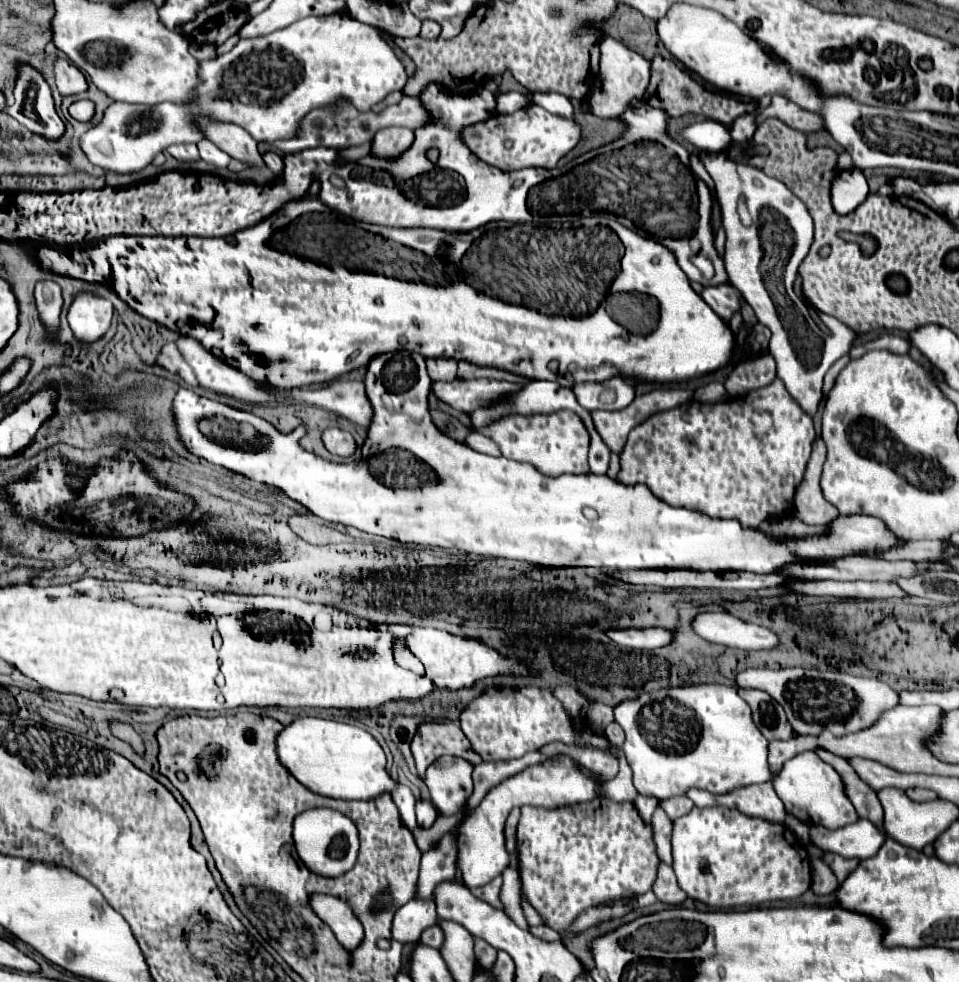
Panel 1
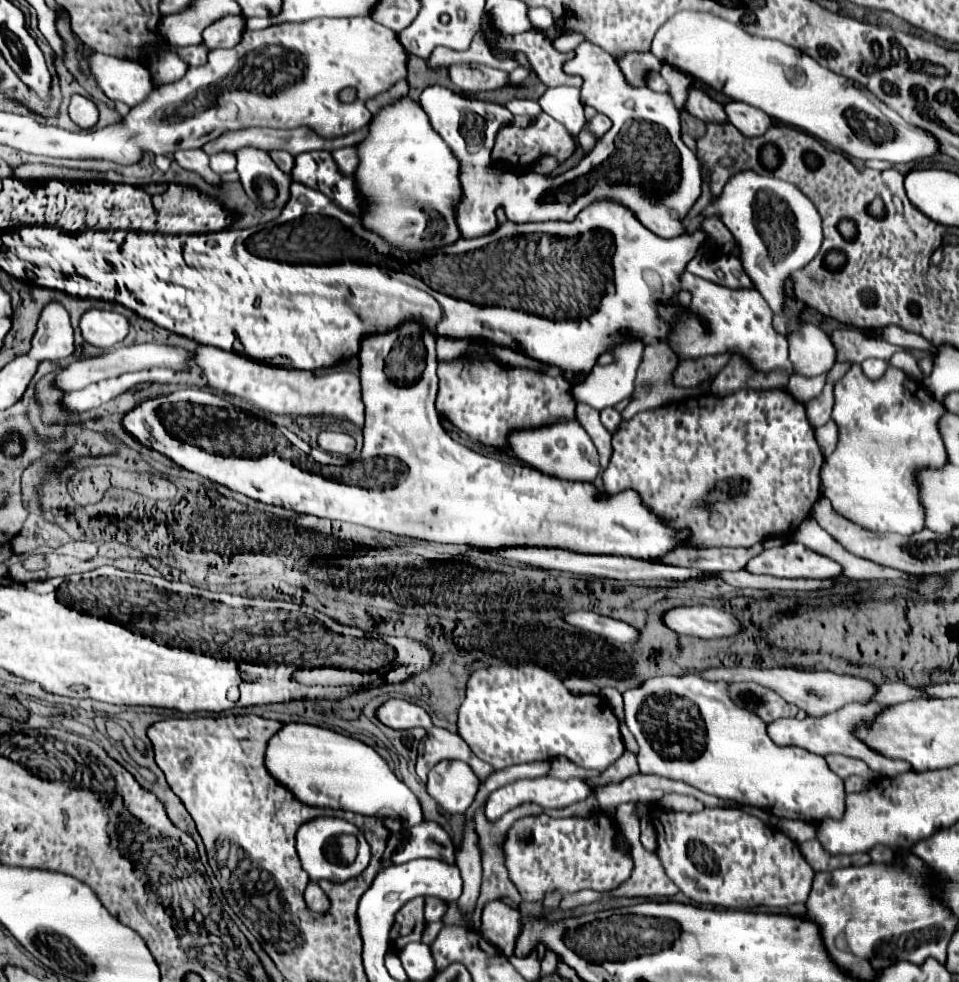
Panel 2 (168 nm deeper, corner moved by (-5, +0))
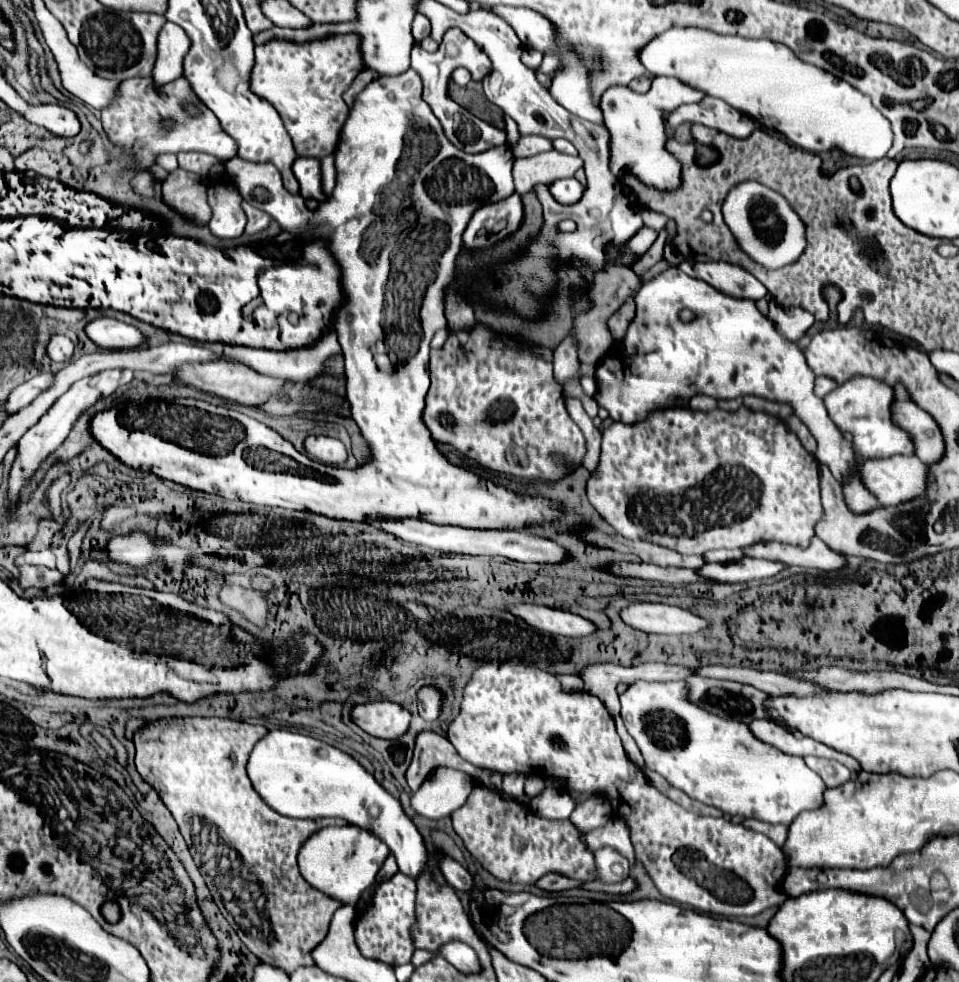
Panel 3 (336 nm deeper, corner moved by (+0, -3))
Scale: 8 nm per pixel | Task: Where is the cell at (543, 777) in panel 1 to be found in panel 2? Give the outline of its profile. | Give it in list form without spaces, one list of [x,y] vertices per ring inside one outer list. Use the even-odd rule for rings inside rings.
[[[547,777],[527,779],[527,781],[517,781],[493,791],[493,795],[489,795],[487,799],[485,815],[489,821],[497,821],[509,809],[525,801],[537,803],[549,809],[563,809],[583,801],[587,795],[589,795],[589,789],[579,779],[569,779],[569,781],[547,779]]]

